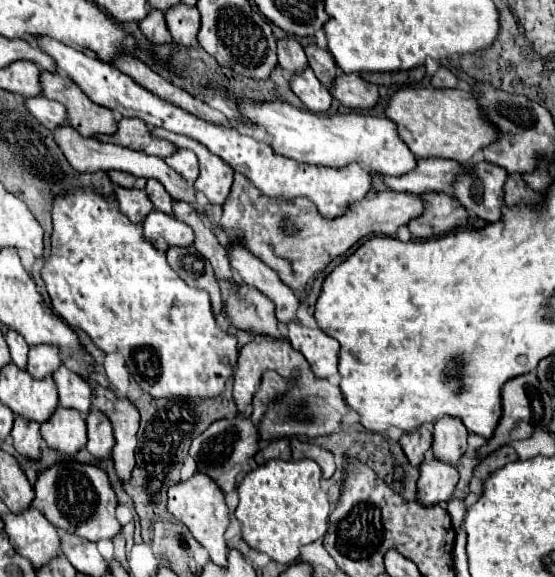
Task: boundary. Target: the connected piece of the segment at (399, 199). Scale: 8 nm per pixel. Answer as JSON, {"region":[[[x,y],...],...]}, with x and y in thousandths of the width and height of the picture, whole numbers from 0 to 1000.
{"region":[[[434,300],[423,303],[413,345],[402,355],[402,376],[395,383],[405,397],[434,397],[441,404],[441,428],[463,442],[477,459],[485,459],[495,473],[503,473],[506,487],[524,497],[546,525],[557,484],[578,473],[604,442],[618,442],[632,432],[647,414],[665,407],[701,407],[708,411],[723,390],[733,390],[762,366],[762,352],[751,338],[690,331],[672,341],[658,341],[654,348],[636,352],[622,362],[618,373],[604,380],[586,380],[564,352],[553,345],[542,348],[492,348],[481,338],[470,338],[449,310]]]}

